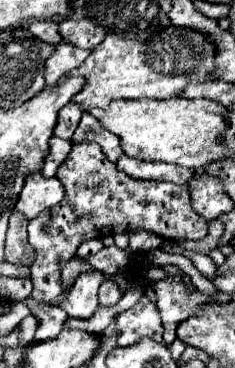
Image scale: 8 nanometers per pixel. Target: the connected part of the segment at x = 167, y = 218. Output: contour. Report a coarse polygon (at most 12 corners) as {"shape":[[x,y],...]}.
{"shape":[[74,144],[64,200],[28,224],[32,298],[62,292],[56,264],[84,240],[148,230],[202,240],[186,184],[130,178]]}

